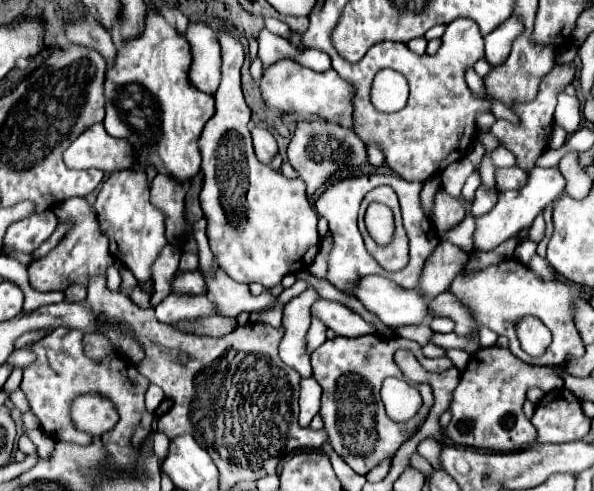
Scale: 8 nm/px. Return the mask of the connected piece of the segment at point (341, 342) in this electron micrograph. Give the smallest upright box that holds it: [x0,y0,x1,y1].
[312,334,452,474]

